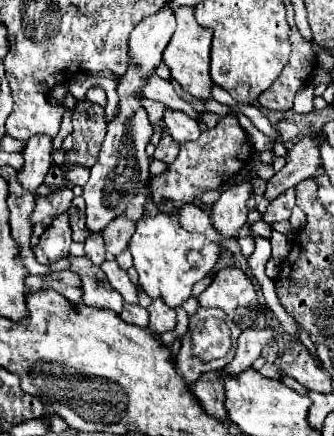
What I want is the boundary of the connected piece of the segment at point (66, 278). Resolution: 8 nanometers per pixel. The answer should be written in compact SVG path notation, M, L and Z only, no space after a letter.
M70 270L64 272L52 272L48 276L28 276L26 278L28 292L40 292L40 290L58 290L70 304L80 304L80 276L72 274Z

